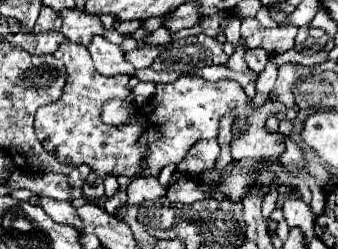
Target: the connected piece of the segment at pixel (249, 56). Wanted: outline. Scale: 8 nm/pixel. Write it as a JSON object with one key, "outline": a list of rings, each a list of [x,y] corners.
{"outline":[[[259,47],[247,49],[247,53],[245,53],[245,61],[247,61],[249,69],[253,69],[255,73],[261,73],[265,69],[267,59],[269,59],[269,53],[265,49],[259,49]]]}

